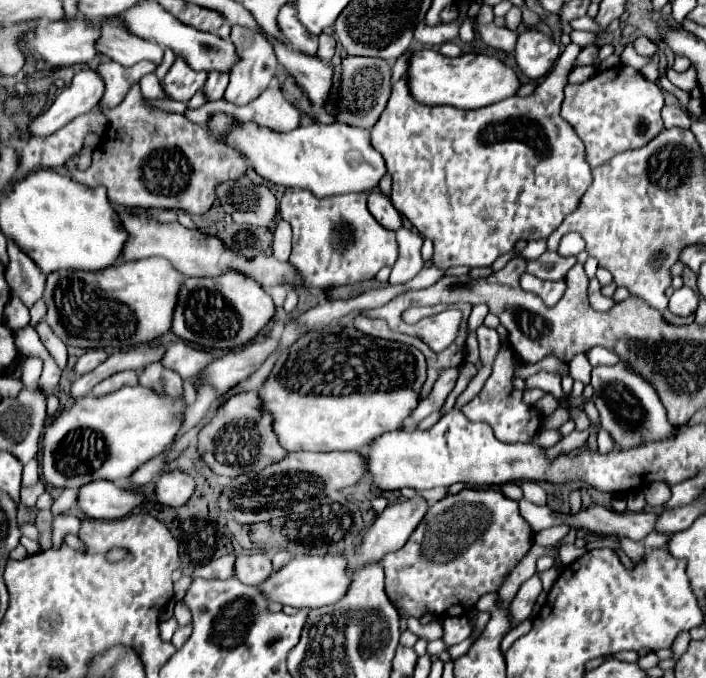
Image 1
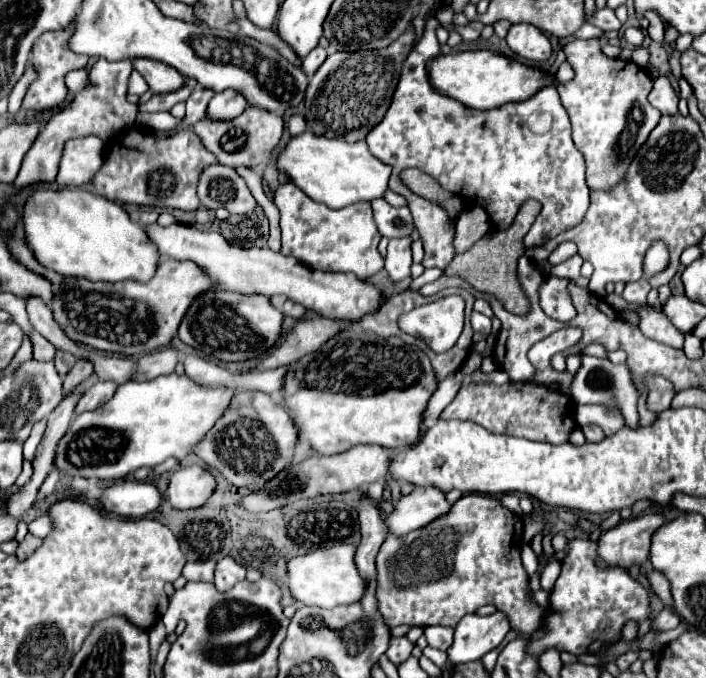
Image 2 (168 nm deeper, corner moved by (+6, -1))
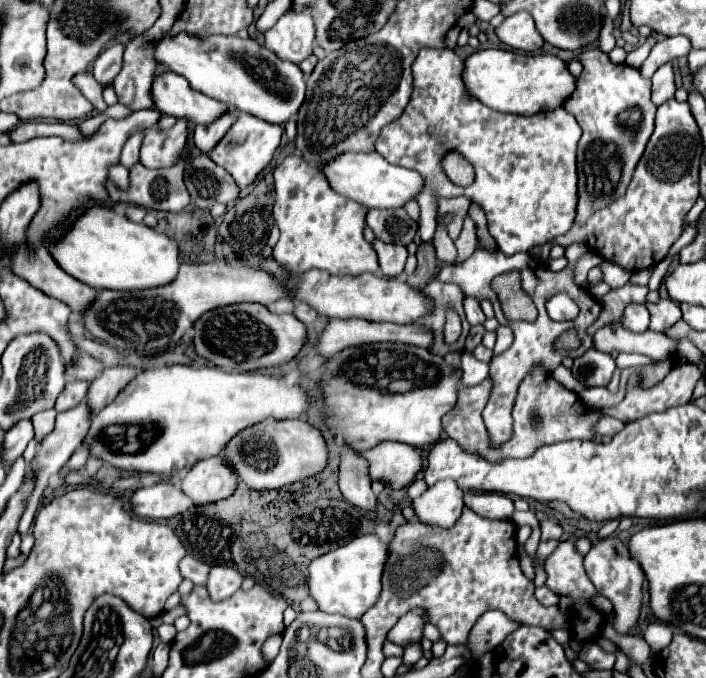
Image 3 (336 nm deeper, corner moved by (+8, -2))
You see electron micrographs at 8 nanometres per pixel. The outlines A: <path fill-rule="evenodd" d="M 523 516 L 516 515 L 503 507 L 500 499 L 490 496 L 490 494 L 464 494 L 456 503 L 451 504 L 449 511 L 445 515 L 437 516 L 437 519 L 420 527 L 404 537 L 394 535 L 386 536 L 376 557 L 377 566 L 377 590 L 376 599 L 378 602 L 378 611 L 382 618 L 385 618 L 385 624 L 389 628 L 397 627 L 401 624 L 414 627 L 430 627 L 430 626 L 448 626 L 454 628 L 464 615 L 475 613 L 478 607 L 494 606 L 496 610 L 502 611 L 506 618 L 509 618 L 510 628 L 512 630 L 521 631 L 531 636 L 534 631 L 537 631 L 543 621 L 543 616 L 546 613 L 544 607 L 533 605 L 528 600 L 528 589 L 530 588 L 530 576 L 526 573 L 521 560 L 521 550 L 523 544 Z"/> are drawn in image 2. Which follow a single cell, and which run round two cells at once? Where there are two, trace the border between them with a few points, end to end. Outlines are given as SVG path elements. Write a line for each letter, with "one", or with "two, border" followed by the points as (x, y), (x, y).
A: one

